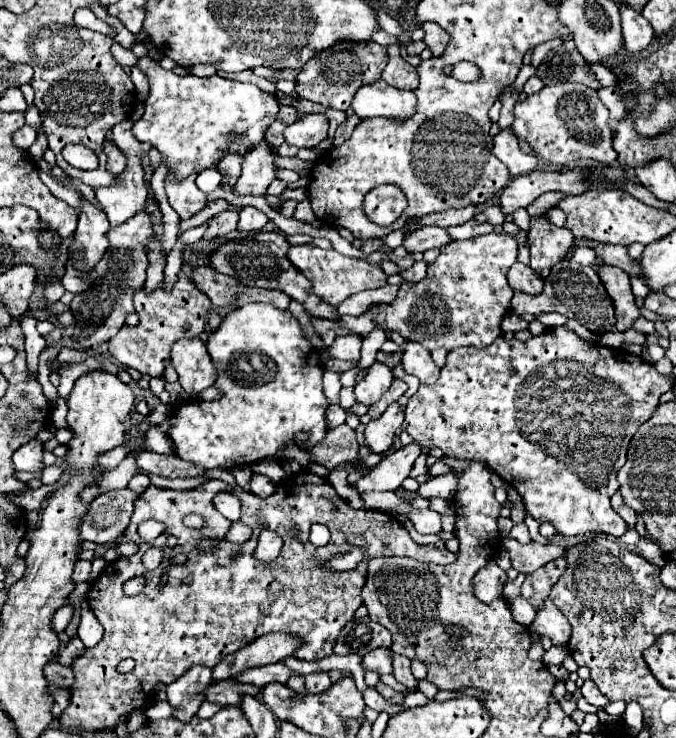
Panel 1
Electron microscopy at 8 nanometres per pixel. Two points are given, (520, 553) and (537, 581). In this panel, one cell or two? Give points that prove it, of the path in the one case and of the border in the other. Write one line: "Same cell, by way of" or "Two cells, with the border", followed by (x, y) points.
Two cells, with the border (527, 575), (535, 572), (538, 568), (543, 568), (544, 564), (549, 564), (552, 560), (565, 556)

